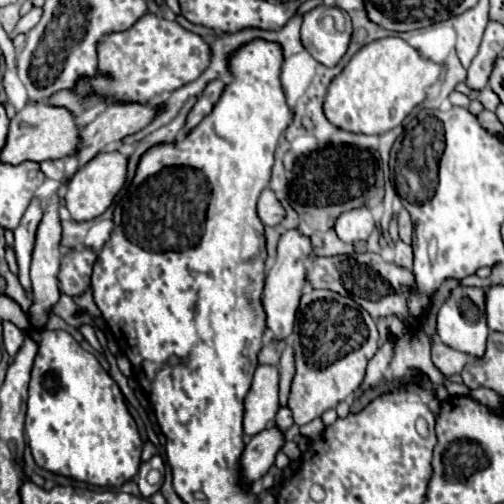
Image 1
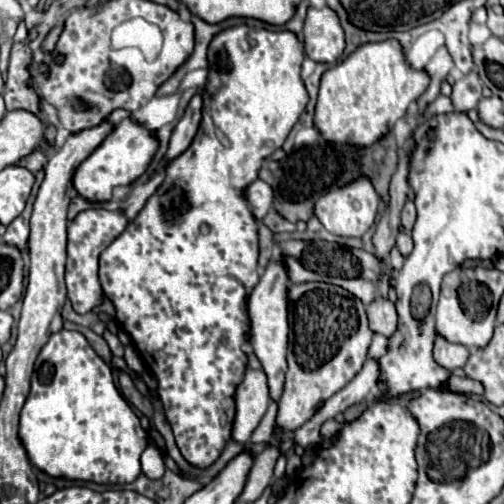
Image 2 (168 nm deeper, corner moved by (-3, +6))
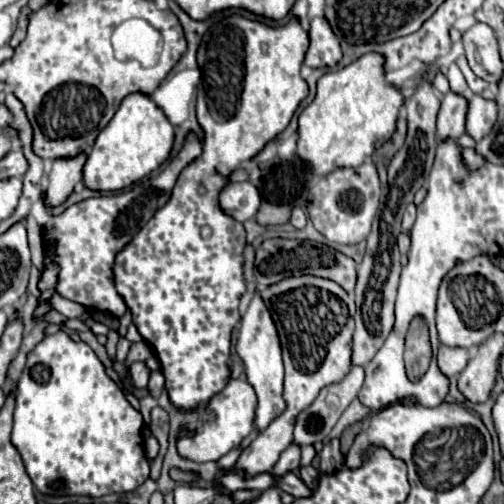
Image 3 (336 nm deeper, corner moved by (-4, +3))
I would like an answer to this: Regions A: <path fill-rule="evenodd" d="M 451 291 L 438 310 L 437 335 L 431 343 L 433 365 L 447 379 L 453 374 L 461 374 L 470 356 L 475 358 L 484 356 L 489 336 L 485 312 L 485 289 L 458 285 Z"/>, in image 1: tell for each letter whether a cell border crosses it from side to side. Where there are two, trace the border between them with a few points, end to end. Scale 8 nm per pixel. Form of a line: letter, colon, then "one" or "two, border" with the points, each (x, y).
A: two, border (436, 336), (450, 347), (464, 351), (469, 356)

